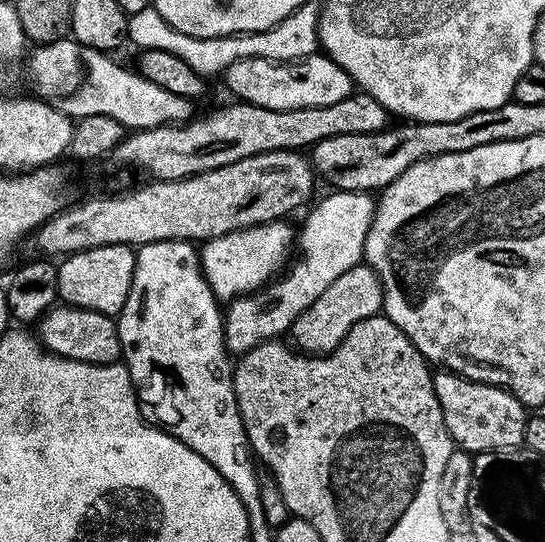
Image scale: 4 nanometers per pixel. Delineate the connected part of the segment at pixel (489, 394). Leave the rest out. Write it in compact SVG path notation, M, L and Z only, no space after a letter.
M444 369L433 378L432 384L446 421L446 429L452 434L457 448L469 453L481 451L506 451L524 443L526 408L510 391L491 387L488 383L476 383L471 377L453 375Z

